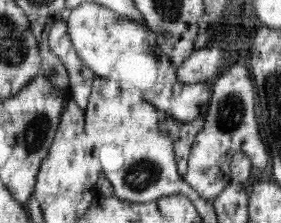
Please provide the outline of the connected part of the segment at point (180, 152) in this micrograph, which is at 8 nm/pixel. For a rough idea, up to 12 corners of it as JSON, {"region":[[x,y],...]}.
{"region":[[168,118],[178,174],[184,179],[196,135],[204,128],[200,118],[184,124]]}

